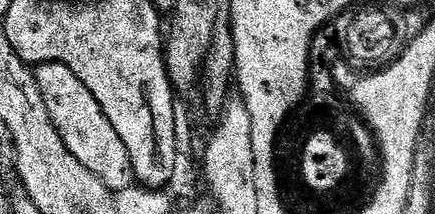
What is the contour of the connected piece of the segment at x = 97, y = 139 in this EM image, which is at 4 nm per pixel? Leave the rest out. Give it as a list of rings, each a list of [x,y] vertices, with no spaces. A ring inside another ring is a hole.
[[[42,62],[36,67],[37,83],[39,92],[43,92],[43,104],[47,104],[47,112],[59,132],[63,136],[63,144],[83,164],[83,168],[95,172],[103,184],[111,191],[126,190],[135,184],[133,169],[131,168],[131,156],[127,156],[127,148],[123,140],[119,140],[119,132],[111,128],[111,120],[99,108],[99,100],[91,96],[87,84],[58,62]]]

